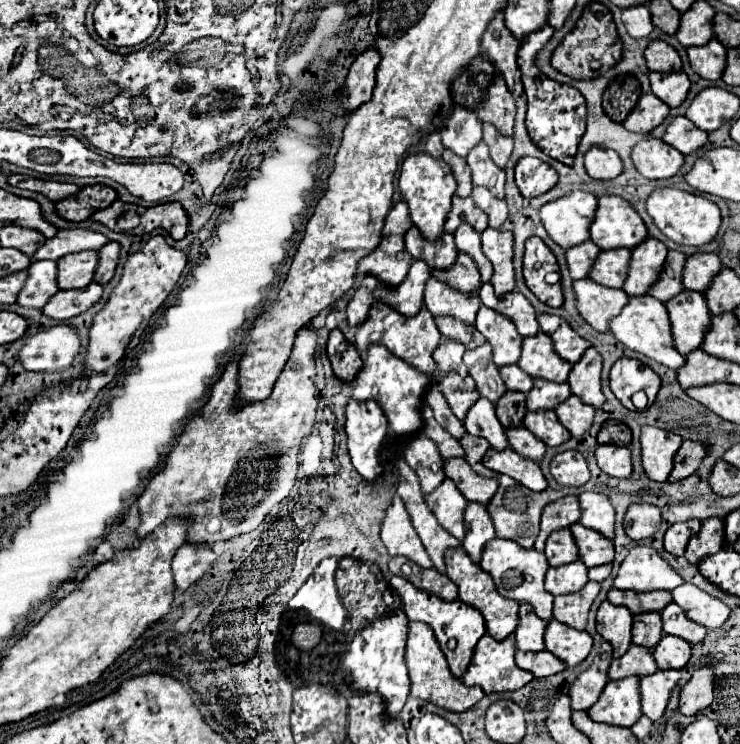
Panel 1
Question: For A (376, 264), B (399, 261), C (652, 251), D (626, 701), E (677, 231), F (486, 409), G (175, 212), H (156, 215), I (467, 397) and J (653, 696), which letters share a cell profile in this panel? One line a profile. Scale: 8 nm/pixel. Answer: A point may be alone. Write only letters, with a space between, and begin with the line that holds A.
A B
C
D
E
F
G H
I
J

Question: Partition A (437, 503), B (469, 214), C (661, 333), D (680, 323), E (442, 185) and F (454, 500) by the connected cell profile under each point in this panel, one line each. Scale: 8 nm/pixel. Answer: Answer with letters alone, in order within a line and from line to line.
A F
B
C
D
E

